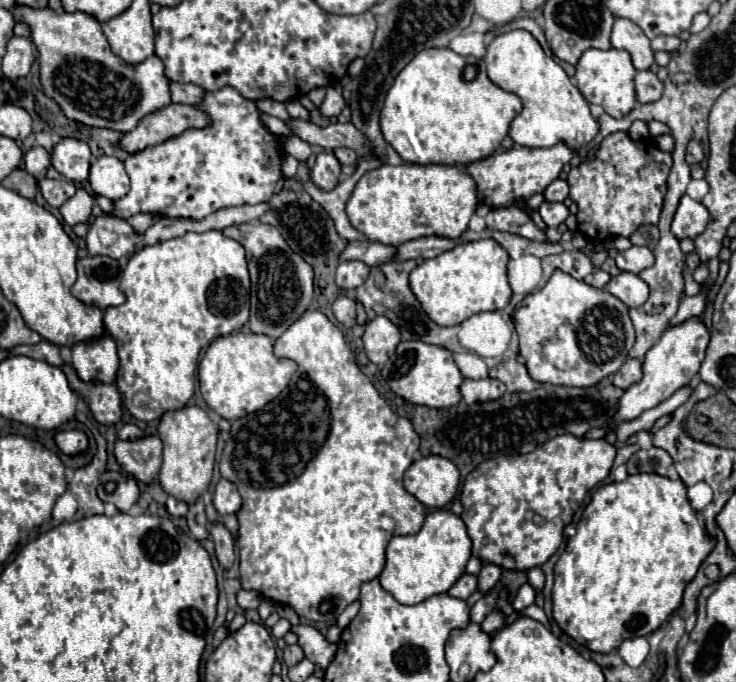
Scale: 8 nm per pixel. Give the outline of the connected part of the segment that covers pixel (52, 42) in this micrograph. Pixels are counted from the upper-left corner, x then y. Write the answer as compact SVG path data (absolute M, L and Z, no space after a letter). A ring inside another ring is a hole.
M13 6L13 12L23 16L31 26L31 40L39 50L41 86L53 98L67 118L95 128L111 128L131 132L151 112L171 104L169 78L159 56L133 66L111 52L101 24L87 14L57 14L51 8L33 10Z

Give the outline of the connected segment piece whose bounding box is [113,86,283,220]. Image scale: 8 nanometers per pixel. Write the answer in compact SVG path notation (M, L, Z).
M225 86L217 92L207 92L197 108L205 110L211 118L211 124L205 130L187 130L185 134L171 138L161 146L149 146L125 160L125 170L131 178L131 190L125 198L115 202L115 216L129 218L139 212L149 212L169 218L201 220L213 210L241 204L261 204L273 196L277 182L283 178L281 152L277 138L261 124L255 102L243 98L231 86Z

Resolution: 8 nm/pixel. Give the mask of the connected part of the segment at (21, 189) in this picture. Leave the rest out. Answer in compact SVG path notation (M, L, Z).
M17 168L13 174L9 174L9 178L5 178L1 184L15 190L17 194L21 194L21 196L25 196L29 200L33 200L35 192L37 192L37 180L31 174L27 174L25 170L21 170L21 168Z

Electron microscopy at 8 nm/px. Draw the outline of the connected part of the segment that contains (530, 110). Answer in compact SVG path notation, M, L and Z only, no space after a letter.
M511 30L497 36L485 54L489 78L503 90L521 98L523 110L515 116L509 136L525 148L549 148L557 142L567 142L575 150L589 144L599 132L597 120L589 112L589 102L565 74L565 70L549 58L539 42L527 30Z

